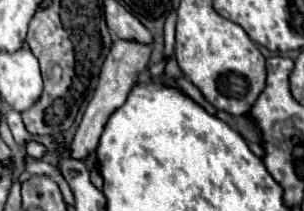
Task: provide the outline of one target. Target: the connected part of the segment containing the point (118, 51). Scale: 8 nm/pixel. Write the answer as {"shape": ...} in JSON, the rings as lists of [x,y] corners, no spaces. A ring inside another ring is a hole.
{"shape":[[[118,38],[112,42],[110,54],[106,56],[106,62],[102,64],[102,70],[100,70],[96,92],[94,92],[94,96],[92,96],[86,112],[84,112],[84,118],[82,118],[82,122],[78,126],[78,132],[76,132],[76,136],[74,136],[72,144],[70,144],[74,158],[82,158],[84,160],[88,156],[88,152],[96,150],[106,120],[110,118],[110,114],[116,108],[120,108],[126,102],[128,92],[136,84],[138,74],[146,68],[146,64],[150,60],[150,54],[152,54],[152,44],[140,44],[140,42],[118,40]]]}

